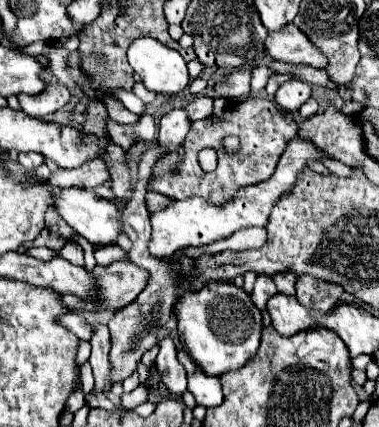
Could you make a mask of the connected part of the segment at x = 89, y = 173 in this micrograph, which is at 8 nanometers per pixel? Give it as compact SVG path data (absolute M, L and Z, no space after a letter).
M96 157L94 161L88 161L76 169L54 169L50 175L52 187L80 187L80 189L90 189L98 187L104 181L110 179L108 165L104 163L102 157Z

